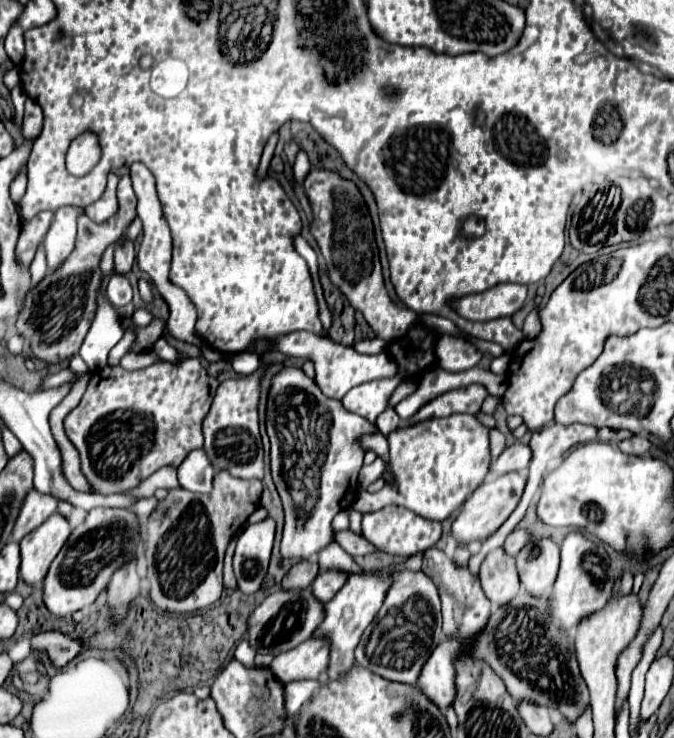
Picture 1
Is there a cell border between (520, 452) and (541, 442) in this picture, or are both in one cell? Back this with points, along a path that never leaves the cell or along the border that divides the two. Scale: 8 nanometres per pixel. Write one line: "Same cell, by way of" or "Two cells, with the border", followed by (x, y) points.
Two cells, with the border (526, 473), (528, 467), (530, 466), (530, 461), (532, 460), (532, 448), (530, 447), (528, 440)

